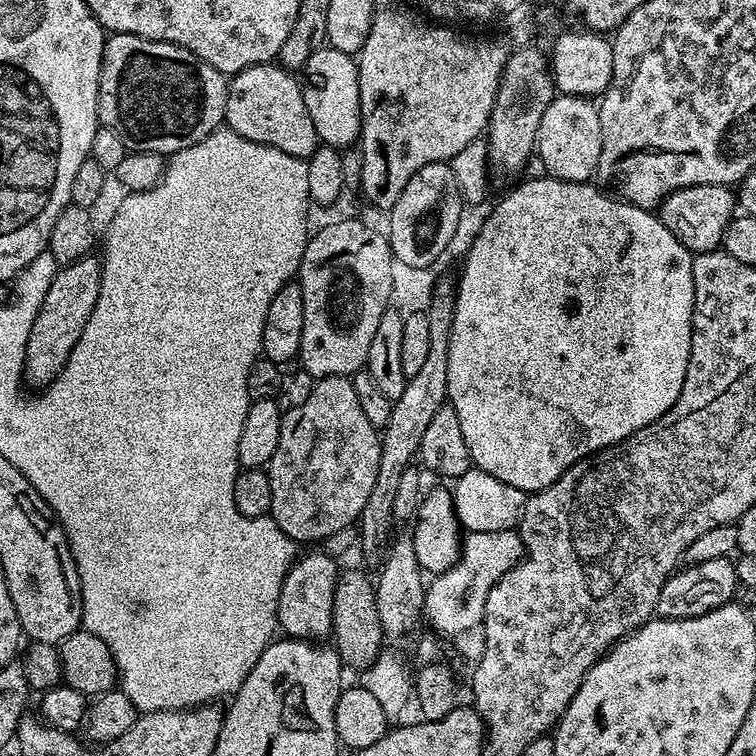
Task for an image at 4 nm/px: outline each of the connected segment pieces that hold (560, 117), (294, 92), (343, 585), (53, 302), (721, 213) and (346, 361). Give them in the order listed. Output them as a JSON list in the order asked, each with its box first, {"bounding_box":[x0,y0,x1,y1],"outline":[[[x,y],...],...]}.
[{"bounding_box":[535,94,602,182],"outline":[[[558,94],[546,106],[542,122],[538,122],[535,155],[540,156],[544,168],[553,180],[578,182],[591,181],[596,175],[598,158],[602,155],[602,122],[599,107],[586,96]]]},{"bounding_box":[224,62,318,158],"outline":[[[276,62],[255,64],[235,73],[228,80],[224,124],[242,138],[274,146],[282,154],[307,158],[315,154],[318,141],[314,122],[310,122],[310,113],[306,111],[301,81],[292,76],[295,75],[289,69]]]},{"bounding_box":[331,568,386,670],"outline":[[[348,568],[339,573],[334,590],[334,610],[332,611],[331,639],[341,661],[355,670],[370,667],[380,652],[385,651],[386,637],[384,627],[378,618],[376,585],[373,577],[367,576],[360,568]]]},{"bounding_box":[23,255,102,386],"outline":[[[95,255],[84,256],[78,262],[65,264],[57,271],[49,282],[45,300],[34,318],[25,348],[23,379],[27,383],[29,380],[32,384],[47,386],[64,369],[70,358],[70,350],[74,350],[78,338],[82,338],[82,330],[86,322],[90,322],[90,314],[94,314],[101,286],[102,264]]]},{"bounding_box":[658,184,738,254],"outline":[[[699,184],[674,190],[661,203],[658,215],[662,223],[693,254],[715,252],[724,243],[724,231],[738,212],[738,196],[727,184]]]},{"bounding_box":[298,218,394,378],"outline":[[[343,218],[325,228],[315,229],[308,237],[308,245],[302,254],[298,283],[302,290],[302,346],[298,364],[313,378],[322,376],[346,376],[361,371],[368,363],[370,338],[382,322],[382,314],[390,307],[391,274],[394,261],[388,237],[383,231],[375,232],[360,220]]]}]

